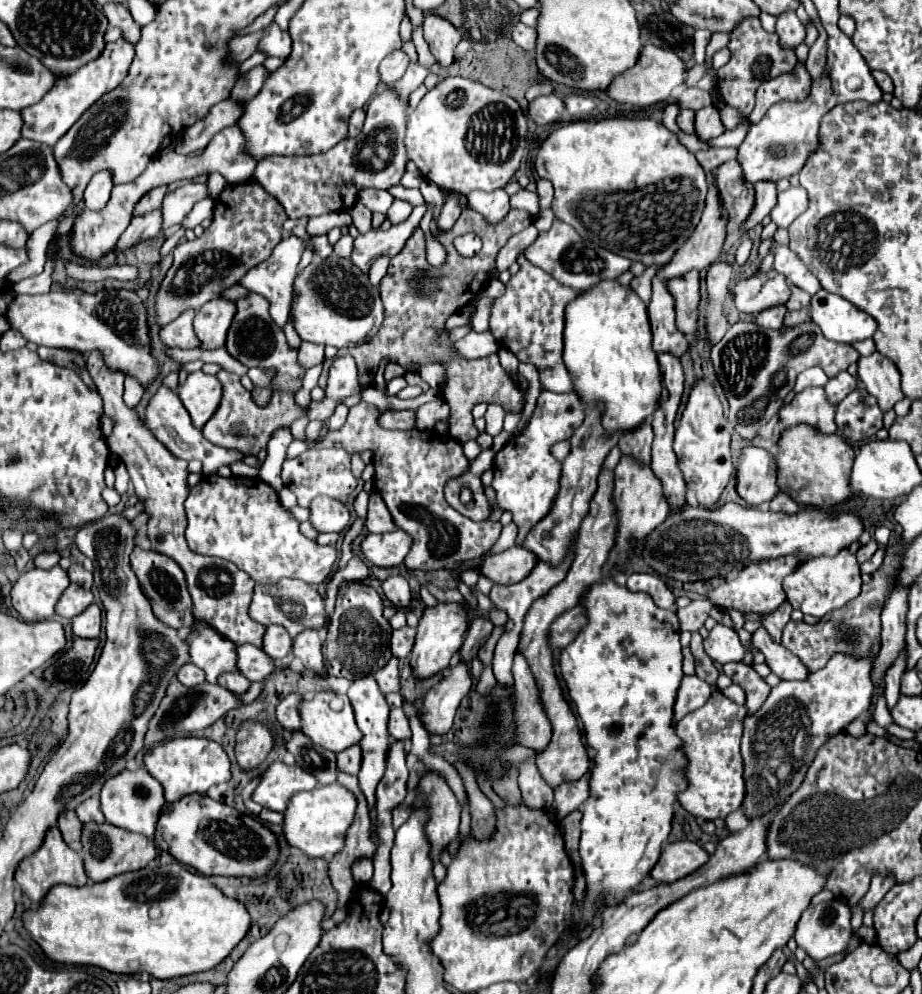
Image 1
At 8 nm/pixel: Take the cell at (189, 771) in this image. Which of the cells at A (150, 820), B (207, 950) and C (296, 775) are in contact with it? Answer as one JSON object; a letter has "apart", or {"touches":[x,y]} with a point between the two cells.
{"A":{"touches":[159,782]},"B":"apart","C":"apart"}

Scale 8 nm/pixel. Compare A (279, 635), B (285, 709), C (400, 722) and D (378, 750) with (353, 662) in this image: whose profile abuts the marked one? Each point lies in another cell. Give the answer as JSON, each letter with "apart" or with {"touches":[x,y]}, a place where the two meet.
{"A":"apart","B":"apart","C":"apart","D":{"touches":[364,675]}}

